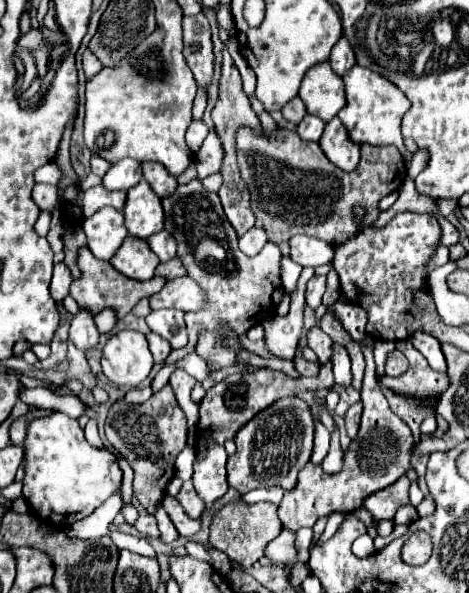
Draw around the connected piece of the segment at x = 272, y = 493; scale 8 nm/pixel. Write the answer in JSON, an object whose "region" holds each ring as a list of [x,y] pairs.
{"region":[[[261,487],[261,489],[253,489],[249,493],[243,495],[243,499],[247,499],[247,503],[257,503],[257,501],[269,501],[279,505],[281,497],[283,497],[283,489],[281,487]]]}

